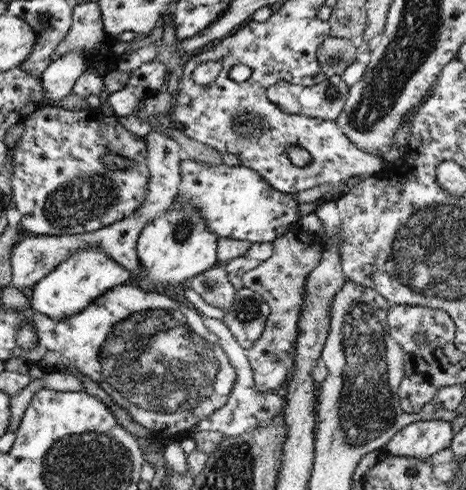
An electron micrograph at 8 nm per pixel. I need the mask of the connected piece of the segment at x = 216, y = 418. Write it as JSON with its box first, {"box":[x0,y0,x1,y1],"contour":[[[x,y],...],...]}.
{"box":[159,317,285,449],"contour":[[[206,317],[205,323],[213,333],[217,333],[217,335],[221,337],[222,348],[225,348],[225,353],[230,357],[230,362],[233,364],[233,367],[237,369],[237,382],[234,383],[232,394],[229,395],[229,400],[224,407],[214,411],[210,416],[204,418],[204,420],[200,420],[198,424],[190,429],[190,433],[186,433],[185,436],[179,436],[179,438],[173,438],[173,440],[160,438],[159,442],[162,449],[170,443],[180,443],[180,440],[184,440],[188,438],[188,436],[192,438],[195,434],[203,431],[220,432],[223,436],[231,439],[250,430],[254,431],[254,429],[260,428],[260,426],[268,427],[268,425],[275,420],[276,415],[285,404],[282,391],[262,395],[256,390],[253,370],[246,356],[247,349],[242,348],[240,344],[238,344],[235,331],[230,328],[224,320],[218,318]]]}

